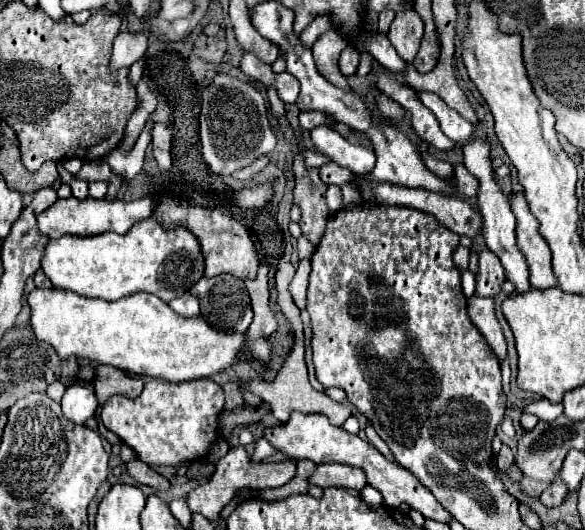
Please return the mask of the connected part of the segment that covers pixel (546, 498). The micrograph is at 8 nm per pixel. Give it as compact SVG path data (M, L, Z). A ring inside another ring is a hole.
M559 476L551 482L551 486L539 496L541 498L541 502L547 506L547 508L553 508L553 506L561 506L561 502L565 500L565 496L567 496L567 488L565 488L565 484L561 484L561 480L559 480Z

